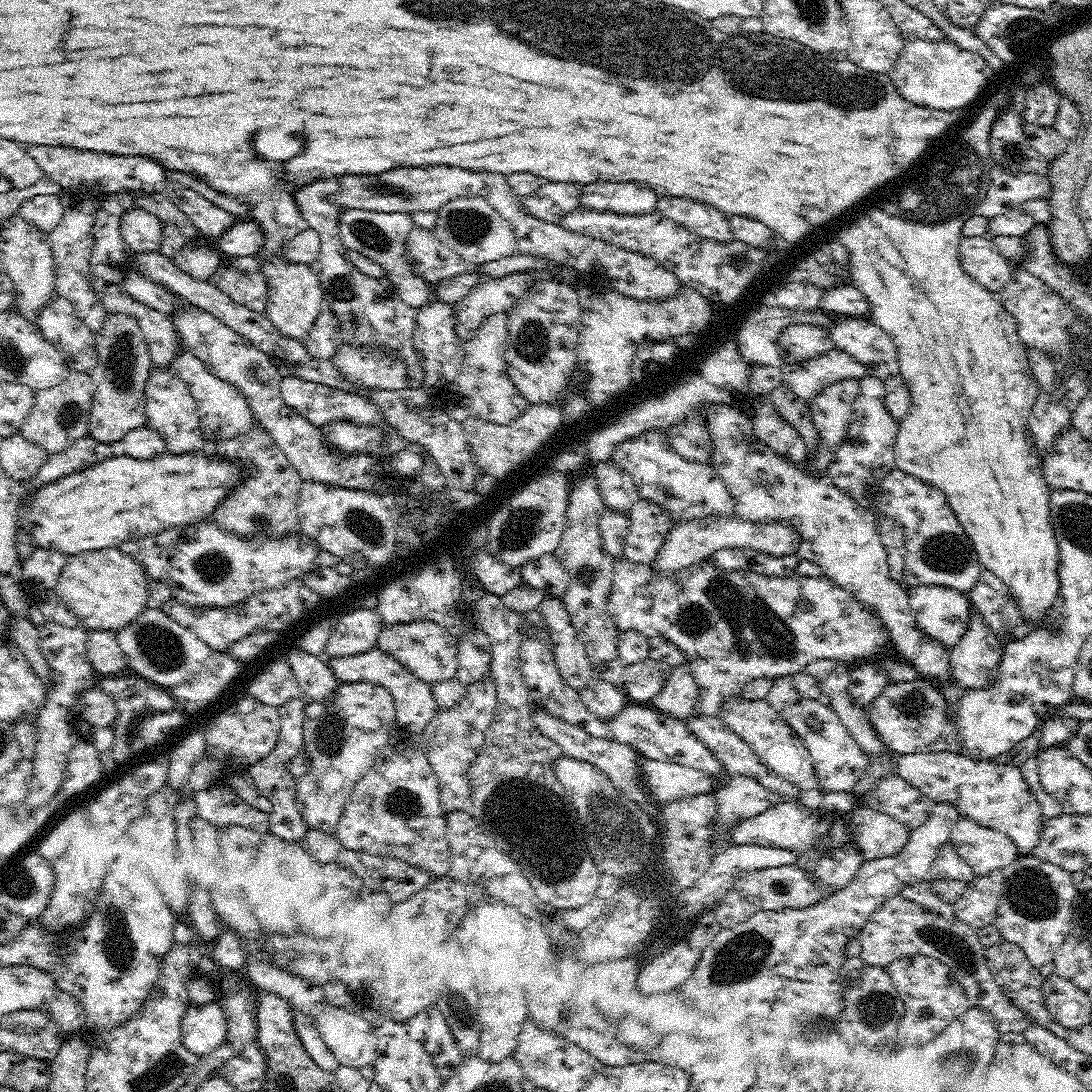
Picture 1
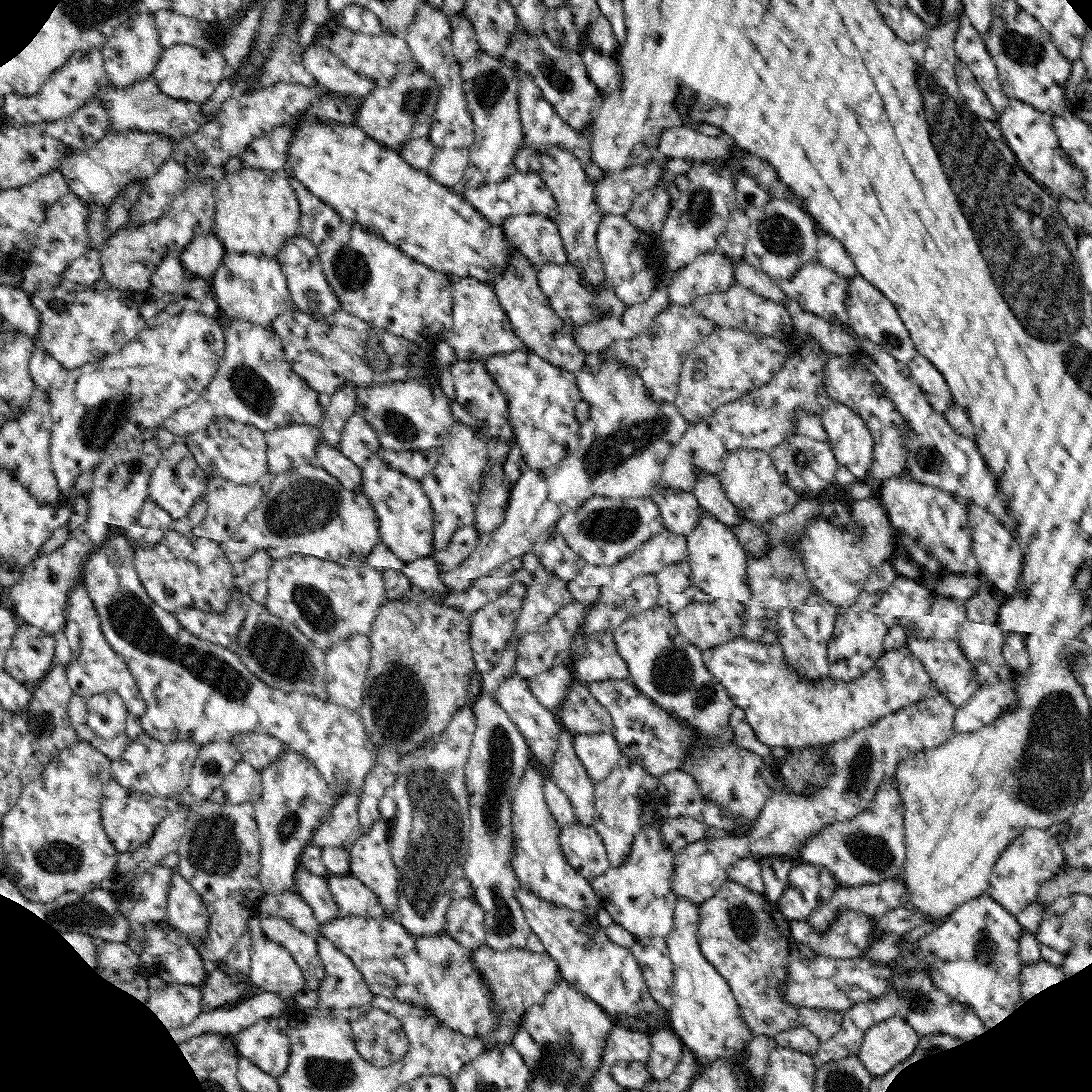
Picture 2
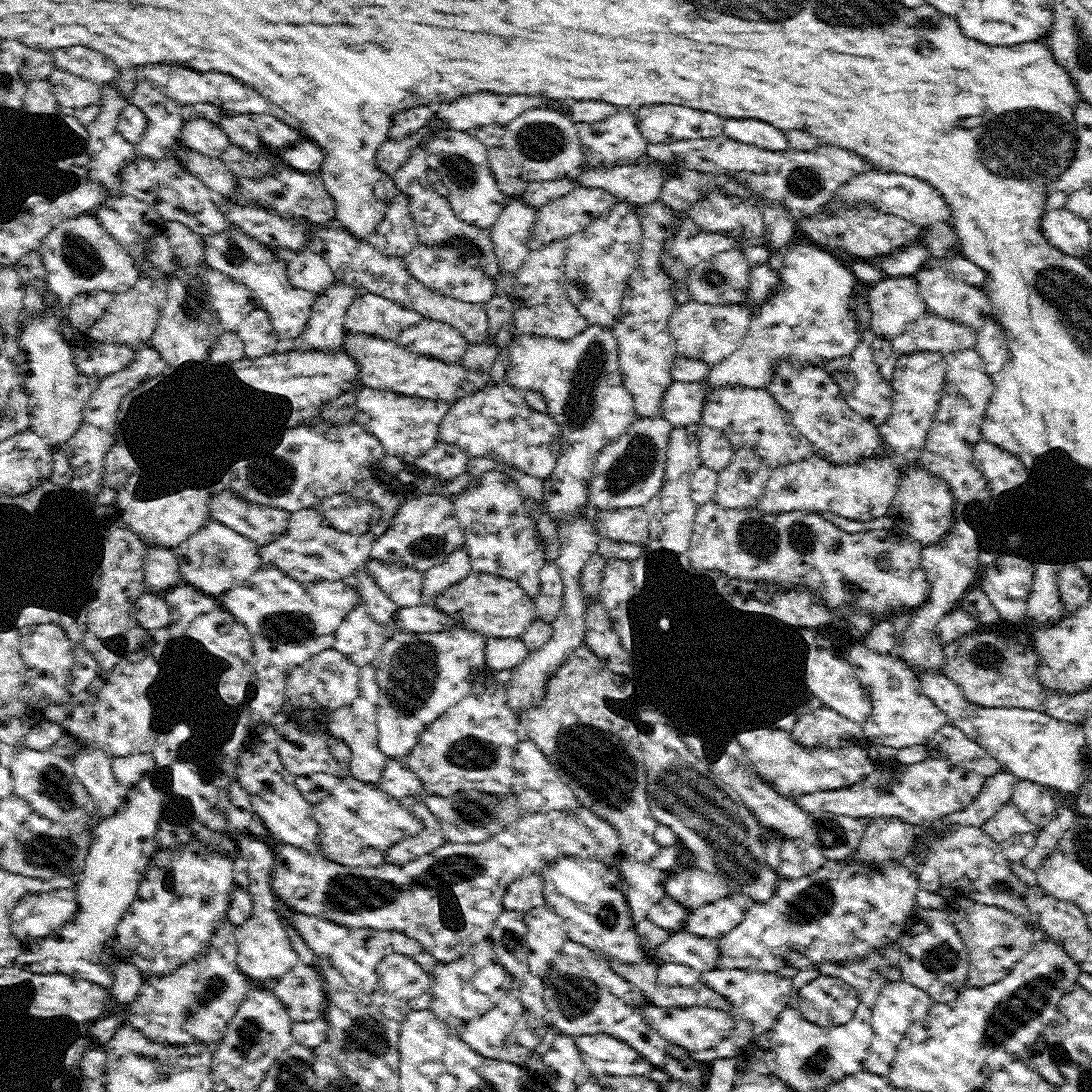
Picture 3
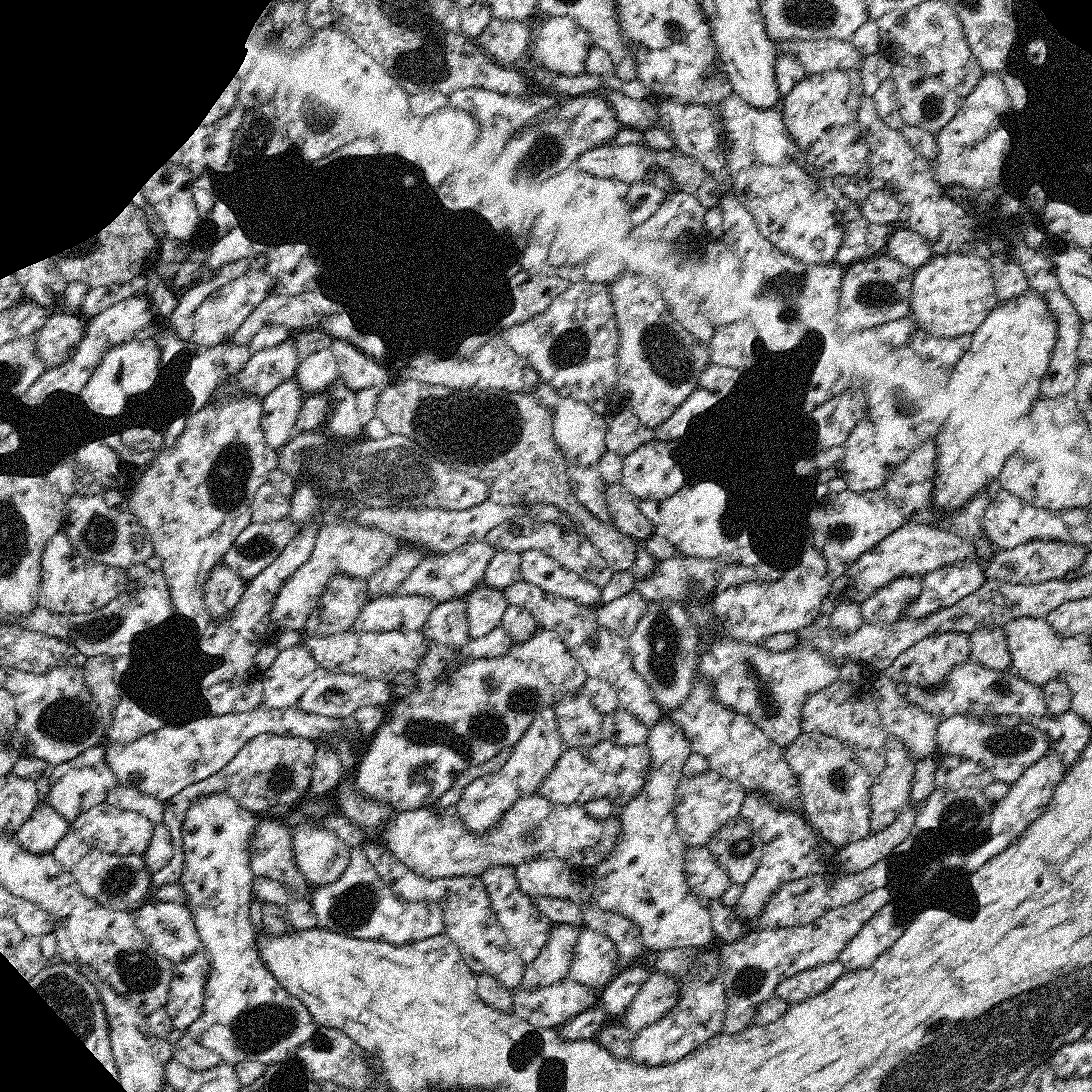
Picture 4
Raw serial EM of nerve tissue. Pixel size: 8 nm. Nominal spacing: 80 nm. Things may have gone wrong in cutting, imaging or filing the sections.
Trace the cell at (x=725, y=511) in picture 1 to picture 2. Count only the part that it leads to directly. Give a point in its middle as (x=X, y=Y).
(x=717, y=561)

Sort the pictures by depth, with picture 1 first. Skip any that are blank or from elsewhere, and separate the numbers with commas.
1, 4, 3, 2

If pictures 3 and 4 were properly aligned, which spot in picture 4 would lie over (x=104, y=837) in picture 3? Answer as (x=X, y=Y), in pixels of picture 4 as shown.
(x=752, y=16)

